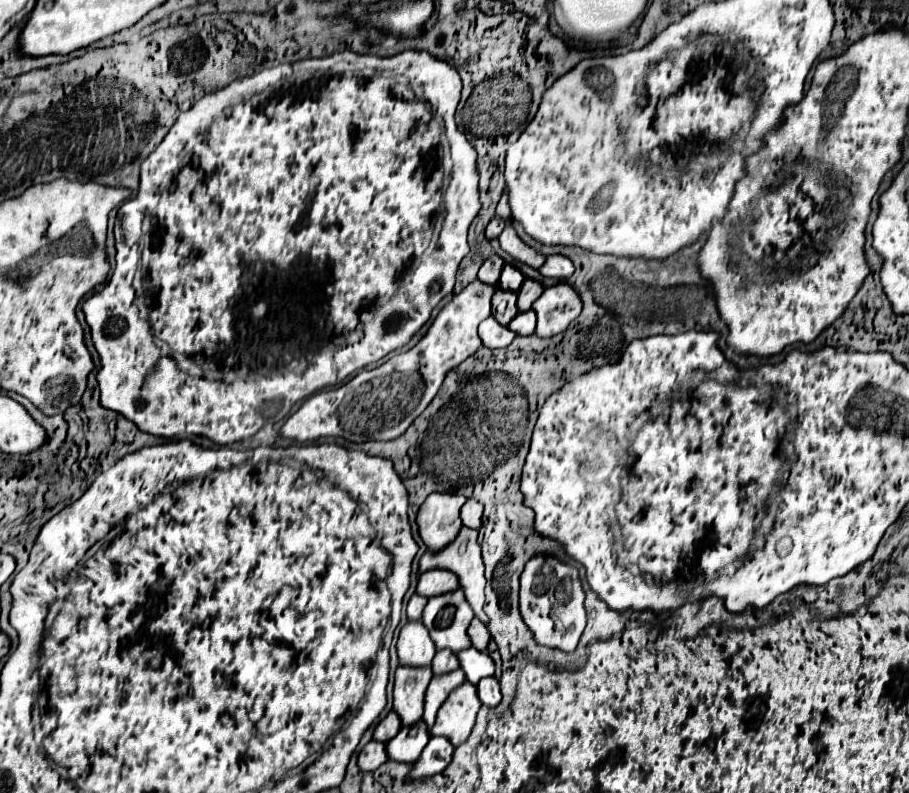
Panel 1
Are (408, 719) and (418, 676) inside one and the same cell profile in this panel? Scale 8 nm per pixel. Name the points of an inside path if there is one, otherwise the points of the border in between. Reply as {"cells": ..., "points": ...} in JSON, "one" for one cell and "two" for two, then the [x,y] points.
{"cells":"one","points":[[414,698]]}

